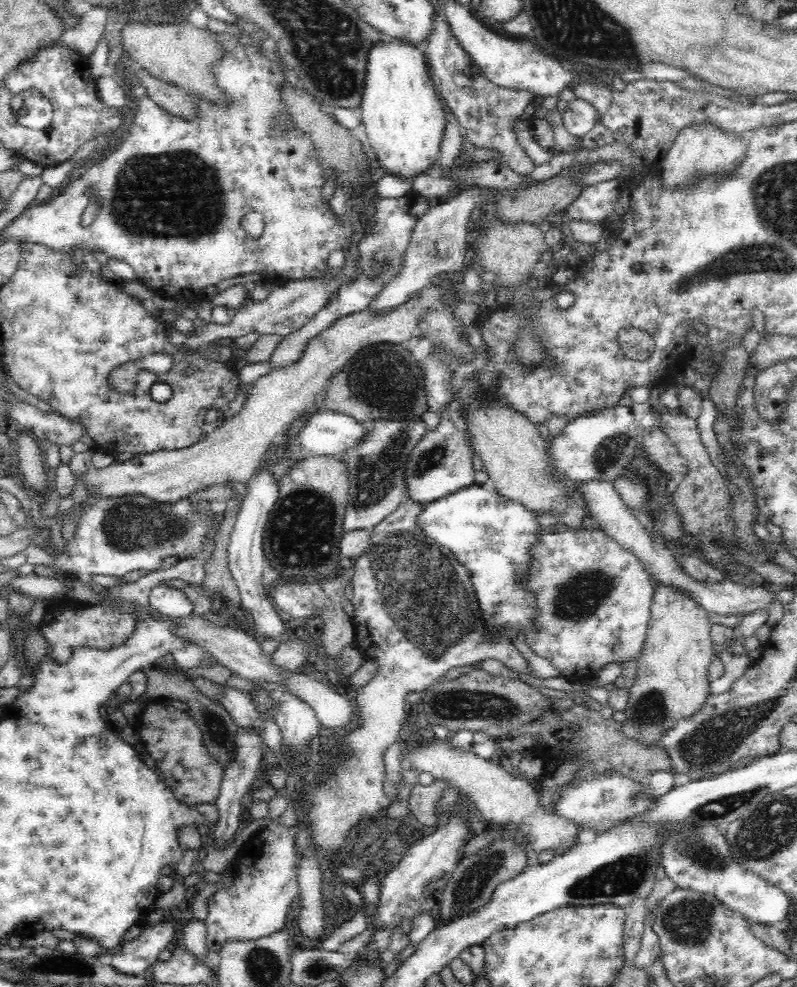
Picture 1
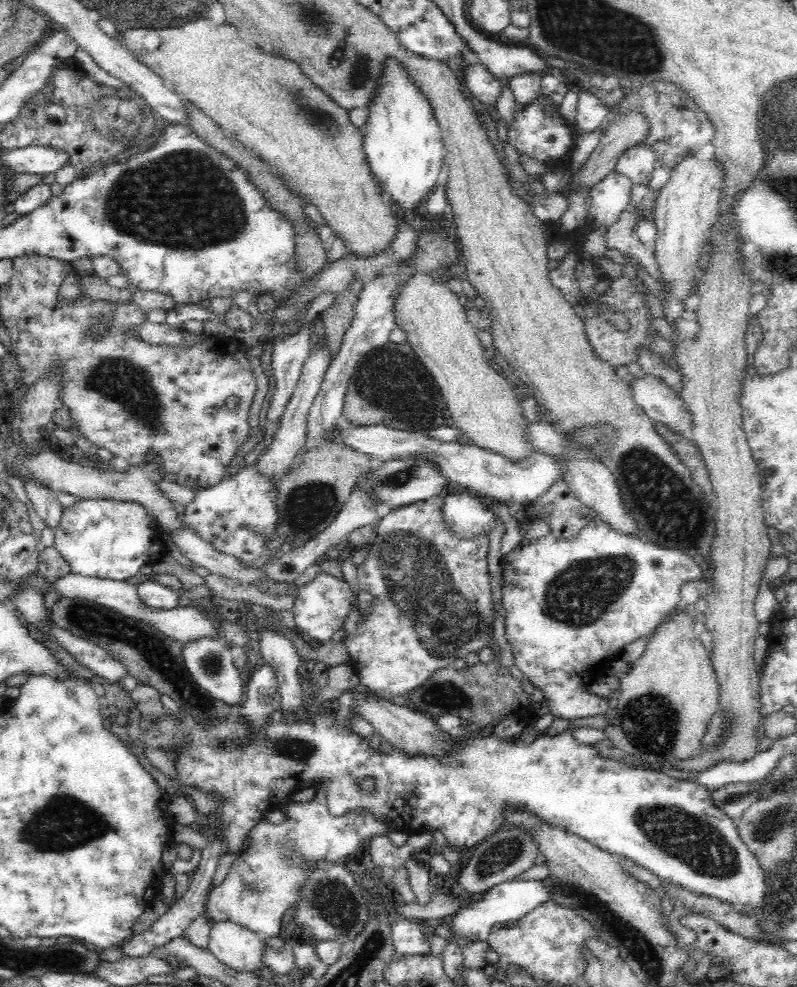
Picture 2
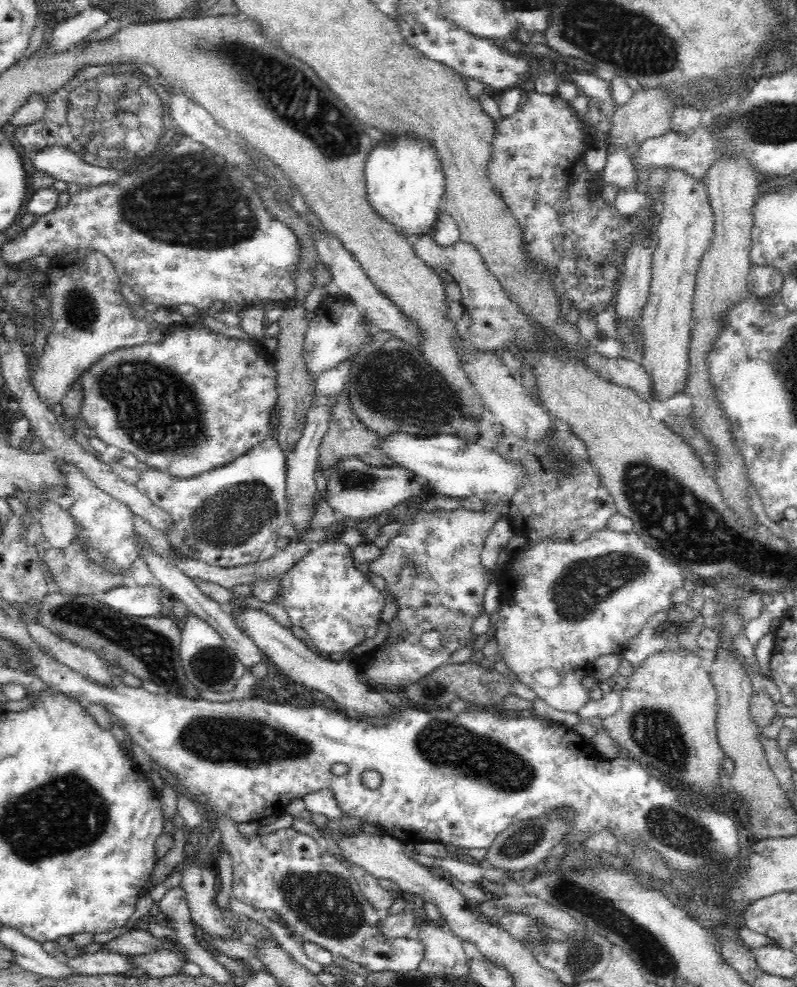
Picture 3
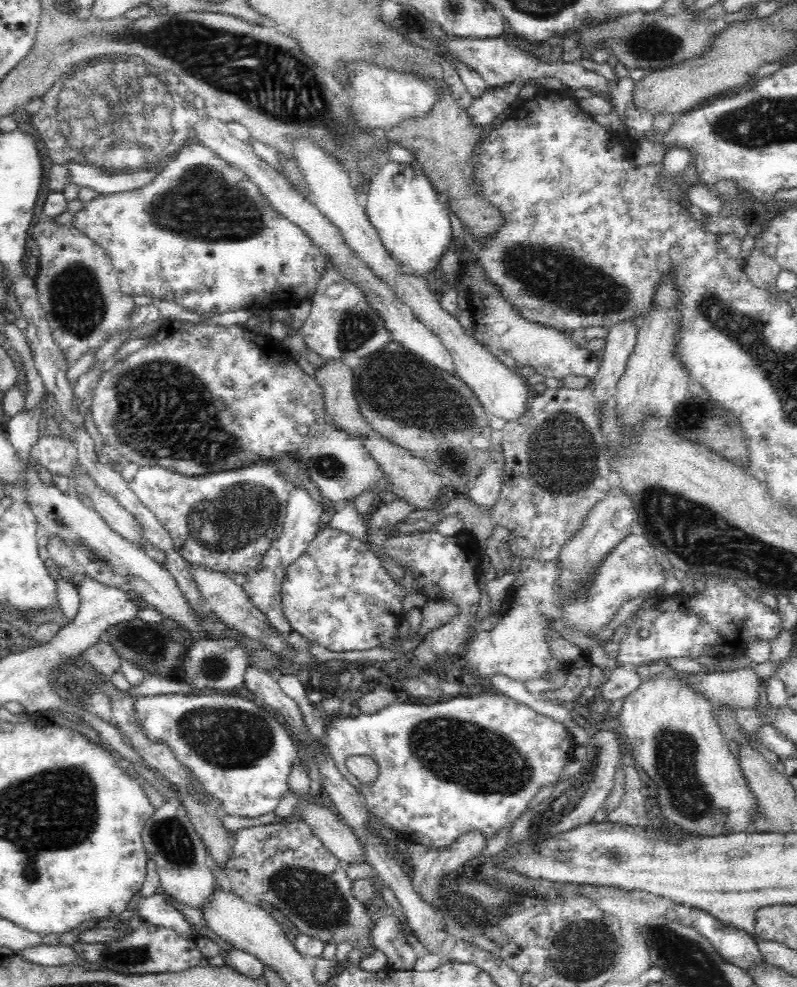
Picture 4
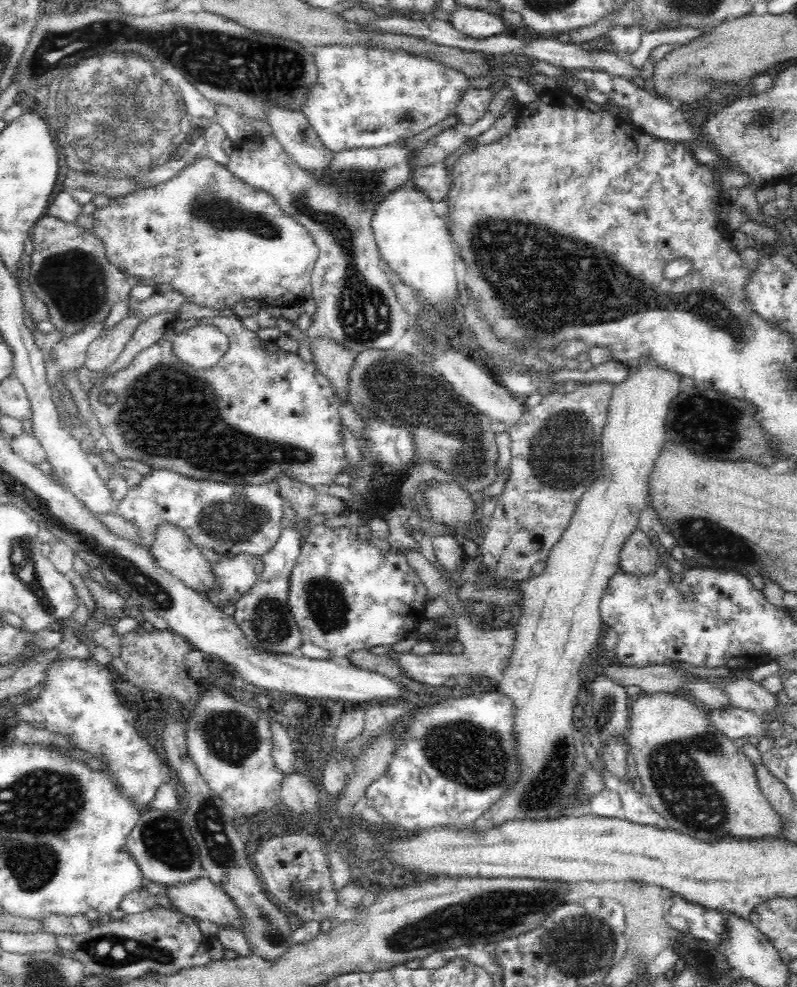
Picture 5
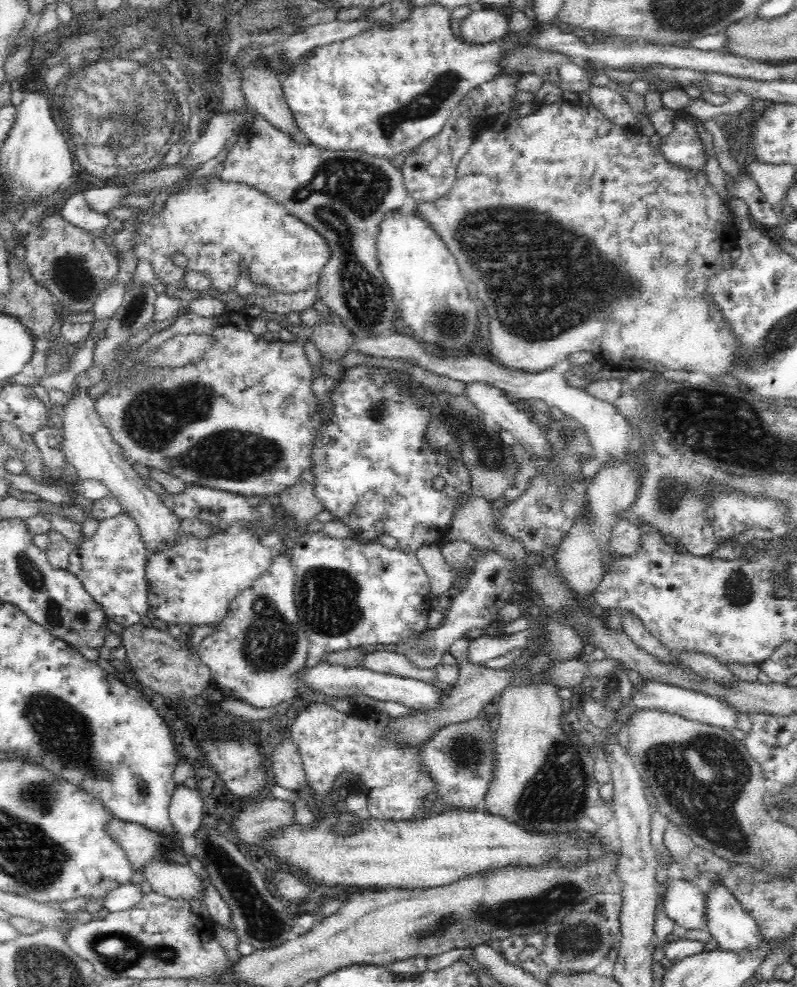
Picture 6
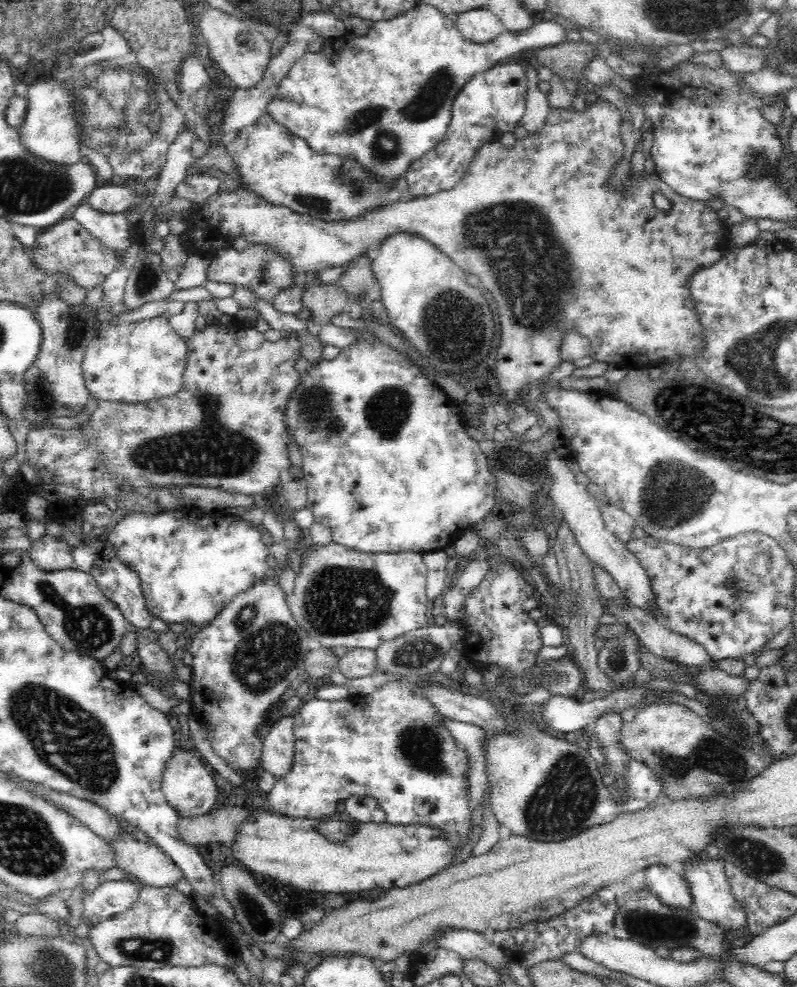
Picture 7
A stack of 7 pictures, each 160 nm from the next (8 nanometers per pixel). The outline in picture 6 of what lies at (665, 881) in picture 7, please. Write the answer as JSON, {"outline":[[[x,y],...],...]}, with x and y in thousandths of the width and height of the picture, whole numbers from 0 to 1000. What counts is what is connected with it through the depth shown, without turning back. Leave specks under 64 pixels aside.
{"outline":[[[861,891],[836,893],[833,908],[834,925],[846,933],[848,940],[857,942],[878,942],[886,940],[885,905],[875,897]]]}

